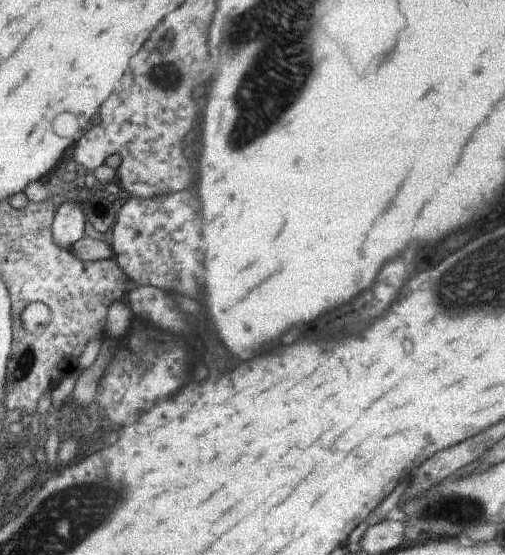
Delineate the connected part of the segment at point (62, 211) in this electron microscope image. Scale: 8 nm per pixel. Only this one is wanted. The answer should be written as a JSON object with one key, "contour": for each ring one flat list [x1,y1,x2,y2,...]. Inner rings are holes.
{"contour":[[83,198,61,199,55,214,55,226,51,228,52,240,60,249,70,249,85,233,83,208,79,200]]}

